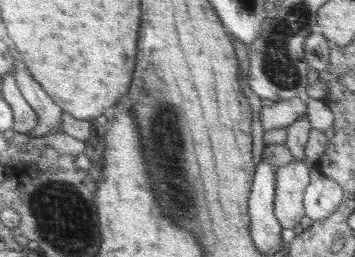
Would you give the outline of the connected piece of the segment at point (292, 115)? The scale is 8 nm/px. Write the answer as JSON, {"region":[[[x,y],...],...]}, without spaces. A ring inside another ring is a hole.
{"region":[[[304,97],[277,102],[265,102],[260,111],[260,121],[264,131],[286,128],[297,118],[307,116],[308,107]]]}

